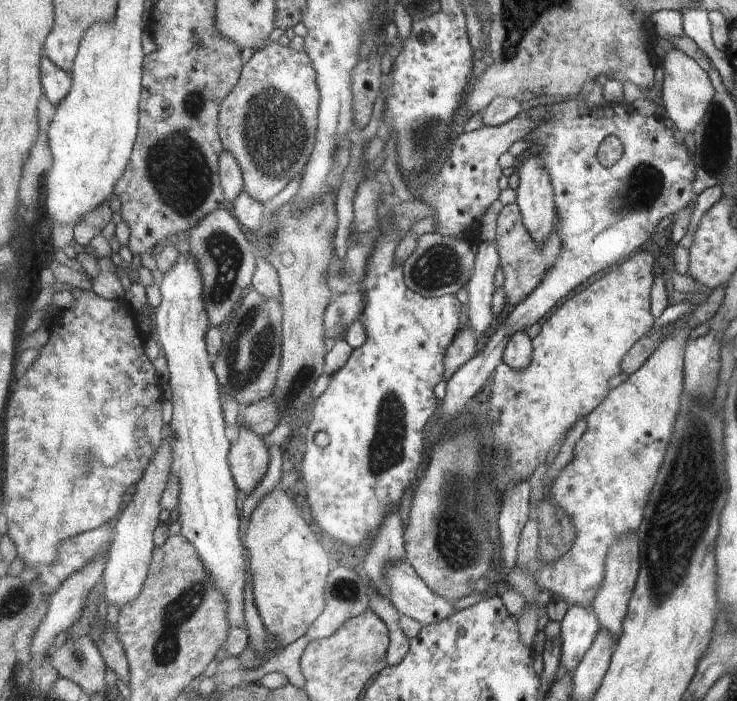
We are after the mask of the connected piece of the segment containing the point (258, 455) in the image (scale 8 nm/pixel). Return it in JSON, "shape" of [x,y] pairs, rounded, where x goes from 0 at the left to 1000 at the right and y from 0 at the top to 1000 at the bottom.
{"shape":[[[334,606],[320,608],[323,625],[313,639],[313,666],[320,690],[338,703],[358,679],[364,665],[364,639],[353,621]]]}

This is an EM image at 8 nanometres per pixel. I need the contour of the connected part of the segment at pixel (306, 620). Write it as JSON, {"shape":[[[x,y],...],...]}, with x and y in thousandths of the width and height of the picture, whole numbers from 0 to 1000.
{"shape":[[[377,689],[343,725],[331,765],[339,790],[339,819],[346,863],[362,902],[385,922],[399,917],[442,867],[445,790],[423,753],[407,736],[399,713]]]}

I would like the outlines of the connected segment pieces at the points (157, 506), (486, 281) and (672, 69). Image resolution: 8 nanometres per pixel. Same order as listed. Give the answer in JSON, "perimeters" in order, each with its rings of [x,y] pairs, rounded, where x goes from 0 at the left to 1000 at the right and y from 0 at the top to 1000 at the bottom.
{"perimeters":[[[[224,628],[217,642],[206,652],[205,660],[201,660],[194,683],[183,693],[180,712],[163,733],[155,750],[156,769],[148,785],[148,800],[138,825],[145,839],[144,859],[148,866],[160,863],[166,870],[170,862],[189,853],[214,780],[210,762],[213,753],[224,743],[220,733],[220,709],[233,679],[233,638]]],[[[651,342],[645,361],[640,394],[634,402],[635,454],[647,482],[655,479],[670,455],[665,442],[670,419],[670,394],[676,388],[677,361],[672,344]]],[[[915,66],[902,77],[896,91],[901,103],[897,137],[901,165],[917,177],[927,191],[942,188],[953,175],[954,165],[963,157],[966,141],[970,140],[970,124],[953,94],[927,71]]]]}

